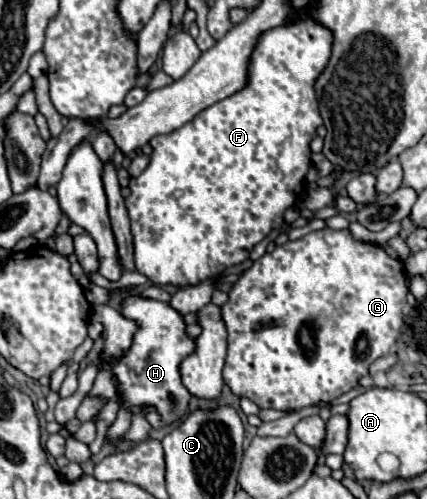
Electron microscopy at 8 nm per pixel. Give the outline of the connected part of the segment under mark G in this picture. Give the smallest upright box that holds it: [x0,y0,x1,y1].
[222,228,408,410]

